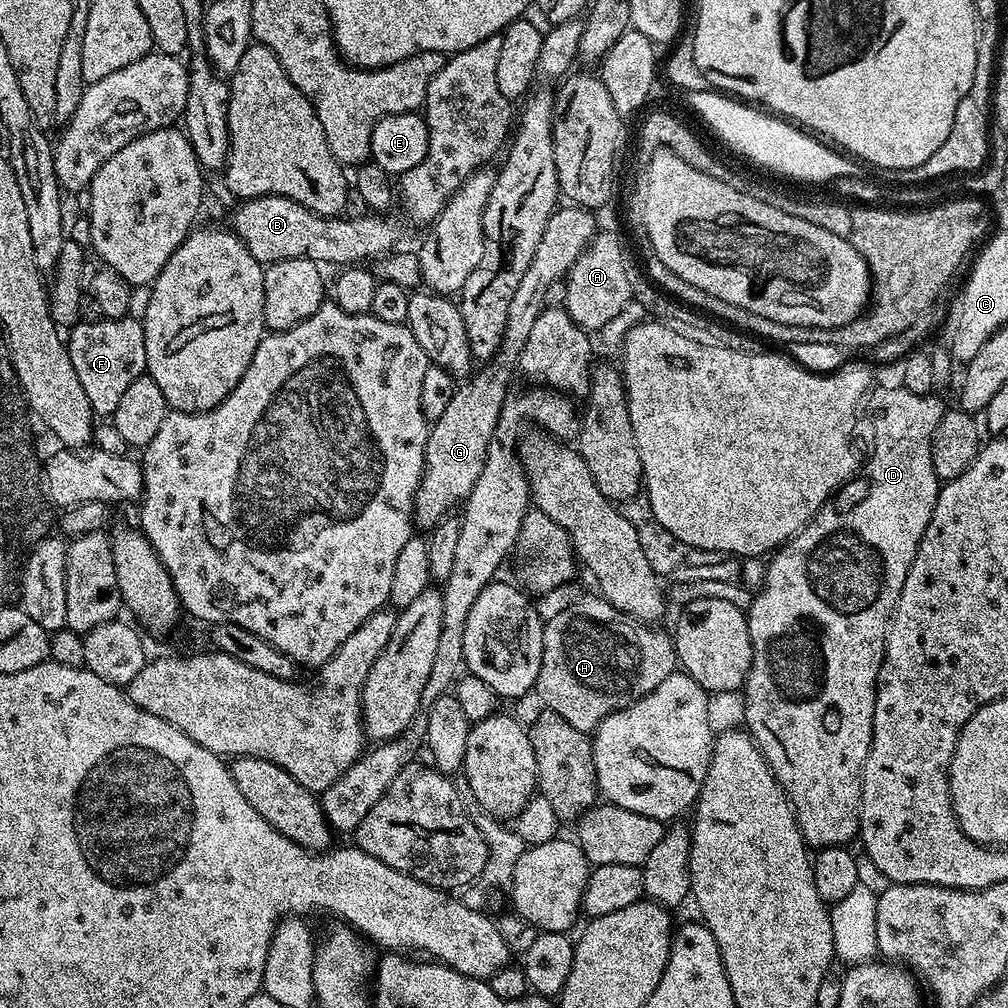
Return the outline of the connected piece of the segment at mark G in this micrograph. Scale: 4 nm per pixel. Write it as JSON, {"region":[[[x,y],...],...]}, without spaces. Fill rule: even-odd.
{"region":[[[560,206],[553,212],[550,222],[546,222],[546,230],[542,230],[542,242],[538,242],[538,250],[534,250],[534,258],[530,266],[526,266],[526,274],[522,274],[514,290],[514,299],[510,301],[510,311],[506,314],[506,330],[498,350],[492,355],[491,361],[481,367],[484,369],[480,373],[477,371],[457,387],[450,403],[446,405],[446,414],[442,414],[442,418],[431,425],[424,451],[424,477],[420,479],[418,490],[412,498],[412,518],[417,529],[435,528],[439,520],[453,511],[455,504],[456,507],[463,505],[470,490],[474,490],[474,482],[478,482],[478,474],[482,474],[482,466],[486,462],[488,443],[496,429],[496,419],[500,417],[504,401],[510,395],[508,383],[517,375],[522,346],[526,346],[526,338],[530,338],[534,318],[538,318],[538,314],[545,309],[546,286],[567,277],[574,262],[596,235],[598,225],[592,216],[595,215],[589,209],[579,206]]]}

